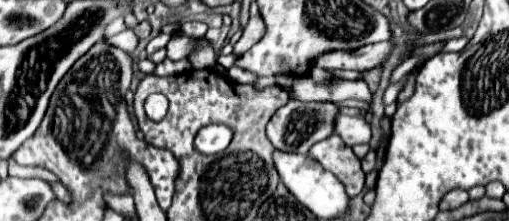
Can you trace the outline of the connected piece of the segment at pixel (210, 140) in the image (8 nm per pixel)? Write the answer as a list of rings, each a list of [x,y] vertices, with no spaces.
[[[211,124],[211,126],[205,126],[197,134],[195,146],[203,154],[219,154],[219,152],[223,152],[229,146],[231,138],[233,138],[233,130],[229,126]]]

